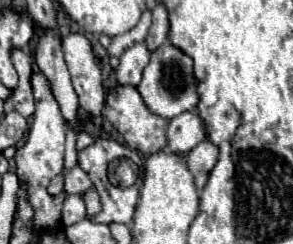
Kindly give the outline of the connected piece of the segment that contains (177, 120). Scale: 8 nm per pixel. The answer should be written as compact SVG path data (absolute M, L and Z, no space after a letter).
M186 111L170 119L170 127L166 135L168 135L170 151L184 155L206 139L206 125L196 111Z

